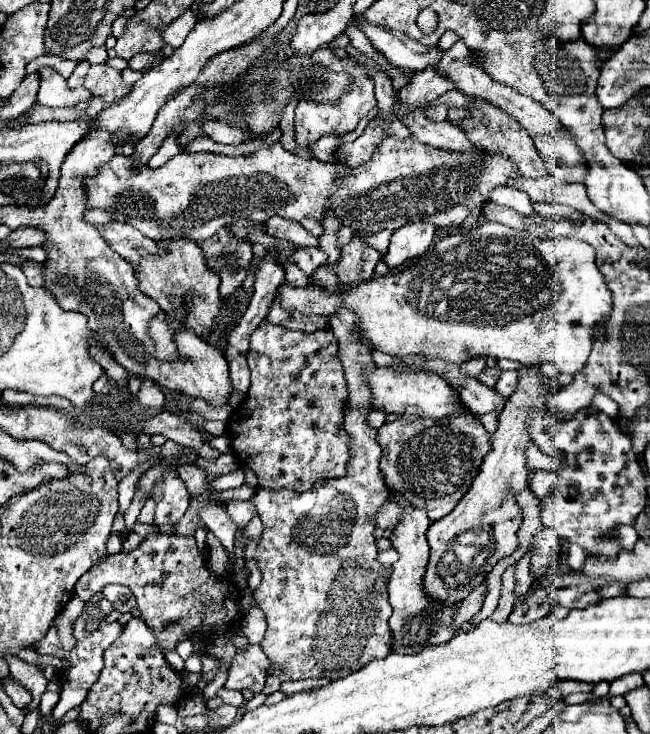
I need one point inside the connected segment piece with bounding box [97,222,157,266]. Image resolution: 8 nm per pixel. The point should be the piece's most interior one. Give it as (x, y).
(125, 240)

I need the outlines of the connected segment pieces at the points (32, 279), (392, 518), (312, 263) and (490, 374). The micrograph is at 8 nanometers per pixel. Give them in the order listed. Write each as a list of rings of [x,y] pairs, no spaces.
[[[27,260],[23,264],[23,272],[27,276],[27,282],[29,286],[43,286],[43,280],[41,280],[41,264],[37,264],[35,260]]]
[[[385,502],[385,504],[379,508],[379,512],[375,514],[373,526],[375,526],[375,528],[383,528],[383,530],[391,530],[391,528],[395,528],[397,522],[399,522],[399,508],[397,508],[397,504]]]
[[[297,248],[297,250],[293,252],[291,260],[293,260],[299,268],[303,268],[303,272],[305,272],[307,276],[311,276],[321,264],[327,262],[327,256],[325,256],[319,248]]]
[[[493,366],[493,368],[487,368],[487,370],[479,376],[479,380],[481,380],[483,384],[487,384],[487,386],[495,386],[497,380],[499,380],[499,376],[501,376],[499,366]]]

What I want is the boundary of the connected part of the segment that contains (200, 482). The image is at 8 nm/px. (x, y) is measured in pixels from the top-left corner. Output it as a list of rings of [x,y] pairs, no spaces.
[[[185,464],[185,466],[181,466],[181,468],[179,468],[179,476],[181,476],[181,480],[185,482],[189,494],[201,494],[201,492],[209,490],[209,482],[207,482],[207,478],[205,478],[205,476],[207,476],[205,470],[201,470],[201,468],[195,466],[195,464]]]

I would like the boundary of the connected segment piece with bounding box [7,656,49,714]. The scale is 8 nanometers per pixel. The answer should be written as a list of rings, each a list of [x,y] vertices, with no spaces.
[[[7,656],[7,662],[9,662],[9,670],[11,670],[11,676],[23,684],[32,695],[32,701],[27,708],[23,708],[23,714],[29,714],[33,708],[37,708],[40,704],[41,696],[45,692],[48,684],[43,670],[36,665],[30,665],[23,660],[19,660],[17,656],[9,658]]]

